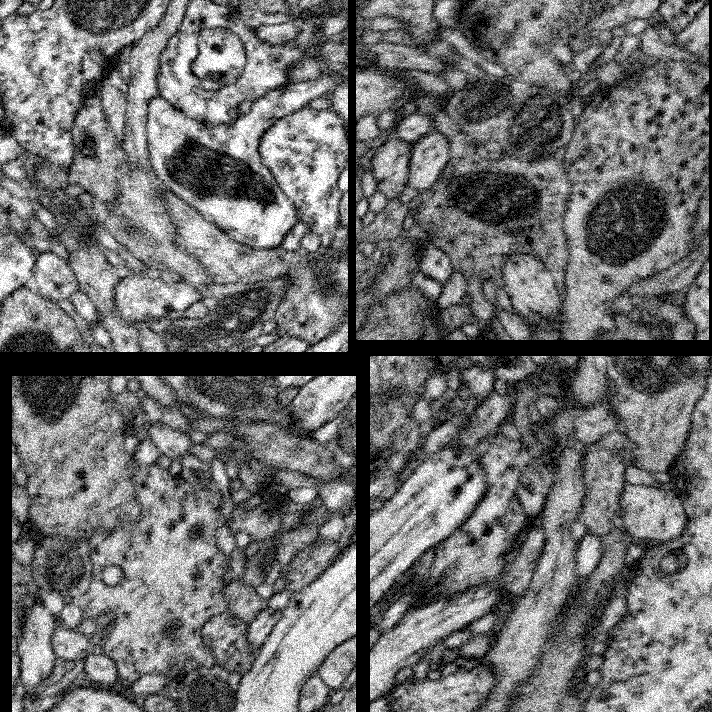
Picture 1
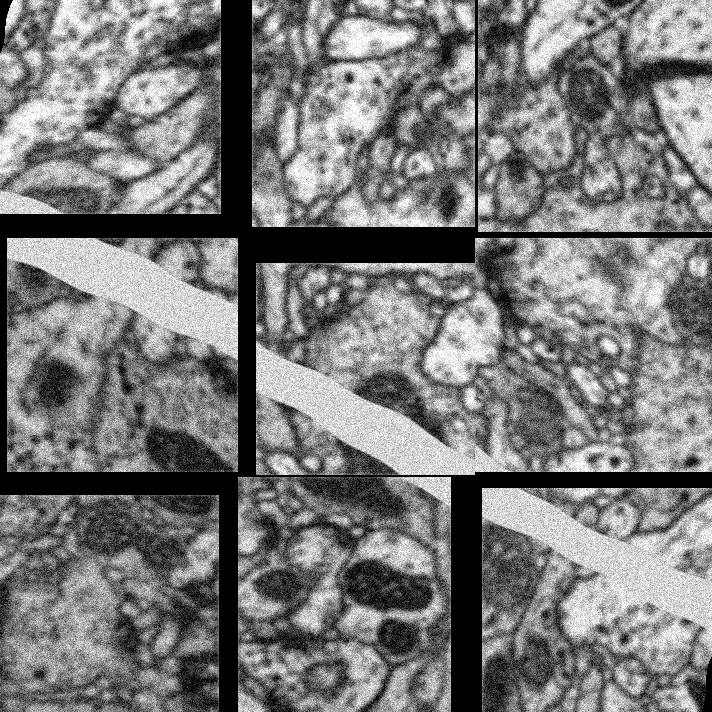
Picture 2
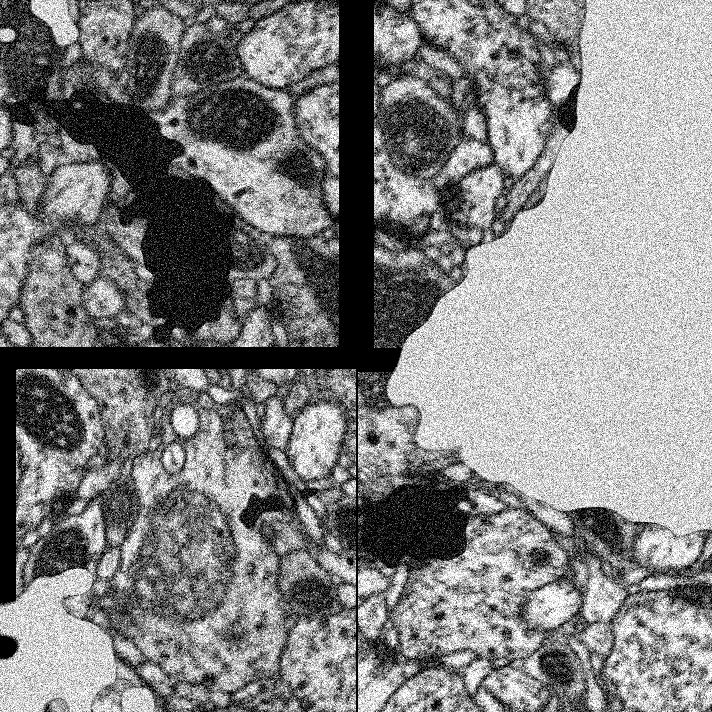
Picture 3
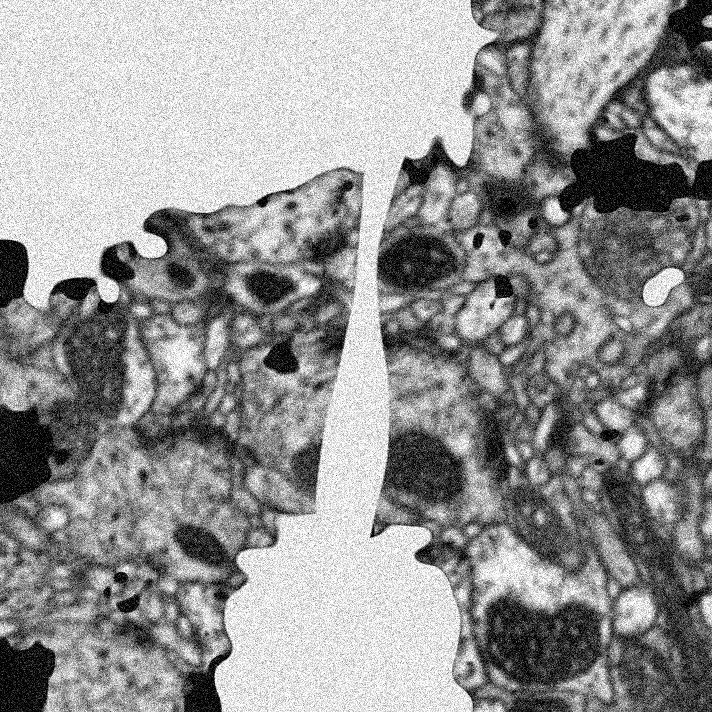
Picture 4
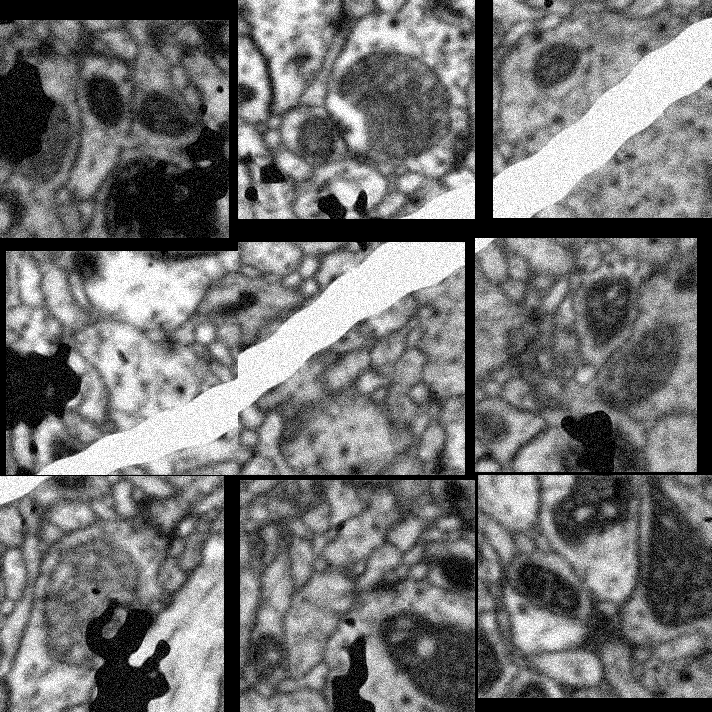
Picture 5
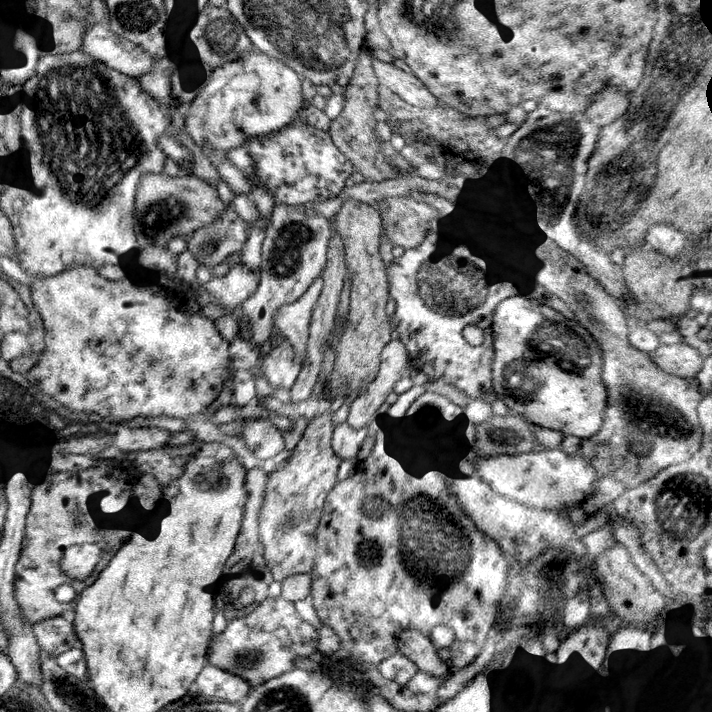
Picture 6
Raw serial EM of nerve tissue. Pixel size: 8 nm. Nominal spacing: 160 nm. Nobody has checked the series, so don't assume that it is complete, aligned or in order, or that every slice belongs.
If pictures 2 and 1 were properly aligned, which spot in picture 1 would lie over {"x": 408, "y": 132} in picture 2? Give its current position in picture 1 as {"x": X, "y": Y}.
{"x": 399, "y": 543}

